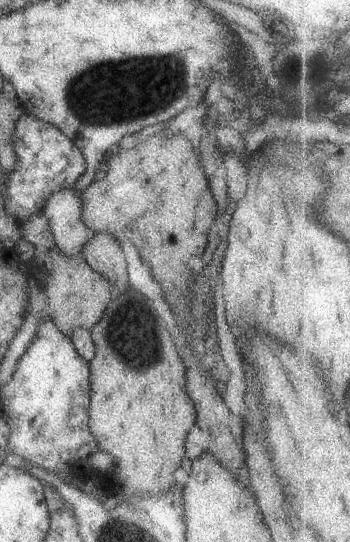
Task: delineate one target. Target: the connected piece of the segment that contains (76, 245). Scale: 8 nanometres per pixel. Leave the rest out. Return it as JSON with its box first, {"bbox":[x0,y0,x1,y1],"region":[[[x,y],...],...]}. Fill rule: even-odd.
{"bbox":[42,189,94,256],"region":[[[73,189],[51,192],[42,213],[49,222],[57,250],[65,256],[81,255],[81,246],[93,238],[94,232],[81,220],[81,202]]]}

